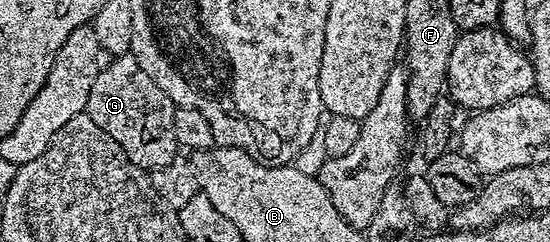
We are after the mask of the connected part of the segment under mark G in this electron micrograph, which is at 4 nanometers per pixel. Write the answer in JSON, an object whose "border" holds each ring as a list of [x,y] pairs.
{"border":[[[131,53],[110,58],[108,62],[106,67],[104,64],[97,72],[95,85],[91,85],[91,97],[87,97],[84,114],[89,115],[91,121],[95,121],[95,125],[99,125],[99,129],[103,129],[103,133],[107,133],[107,137],[111,137],[111,141],[115,141],[115,145],[119,145],[119,149],[123,149],[126,157],[137,167],[152,173],[163,165],[171,165],[171,161],[179,155],[175,141],[177,107],[171,97],[167,97],[167,93],[163,93],[163,89],[159,89],[159,85],[155,85],[155,81],[151,81],[147,73],[143,73],[139,61],[135,61]]]}

